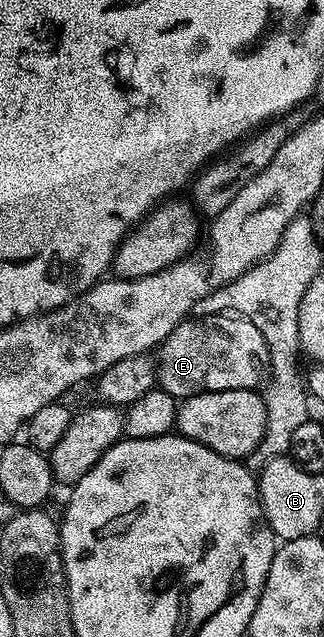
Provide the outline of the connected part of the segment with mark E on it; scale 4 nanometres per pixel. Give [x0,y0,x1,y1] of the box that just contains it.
[156,313,271,401]

